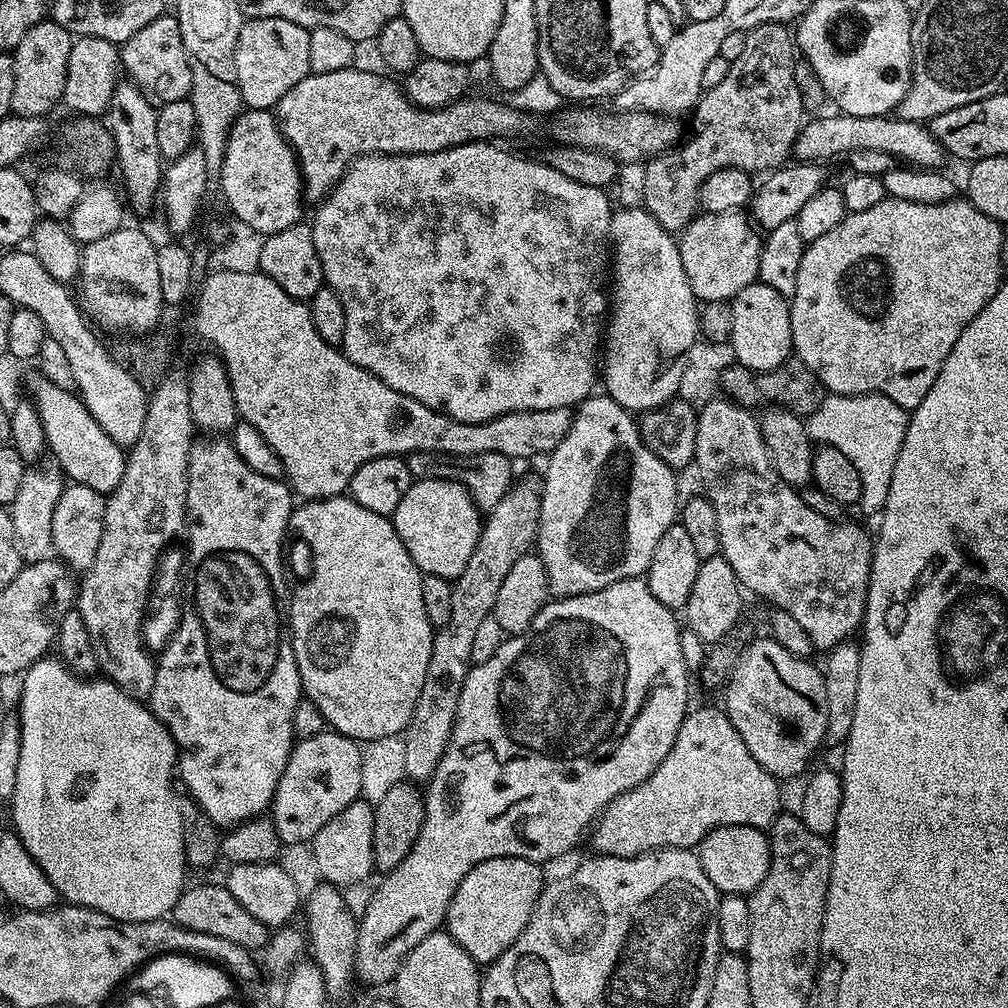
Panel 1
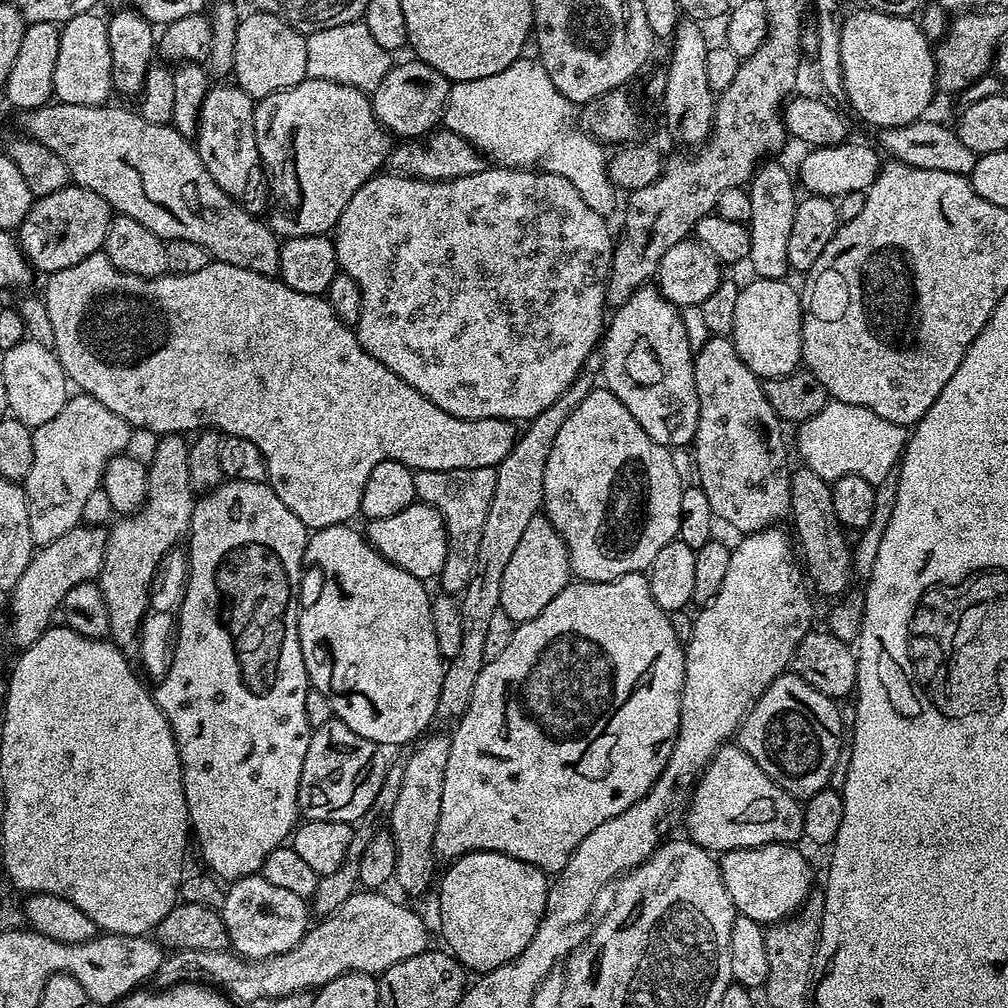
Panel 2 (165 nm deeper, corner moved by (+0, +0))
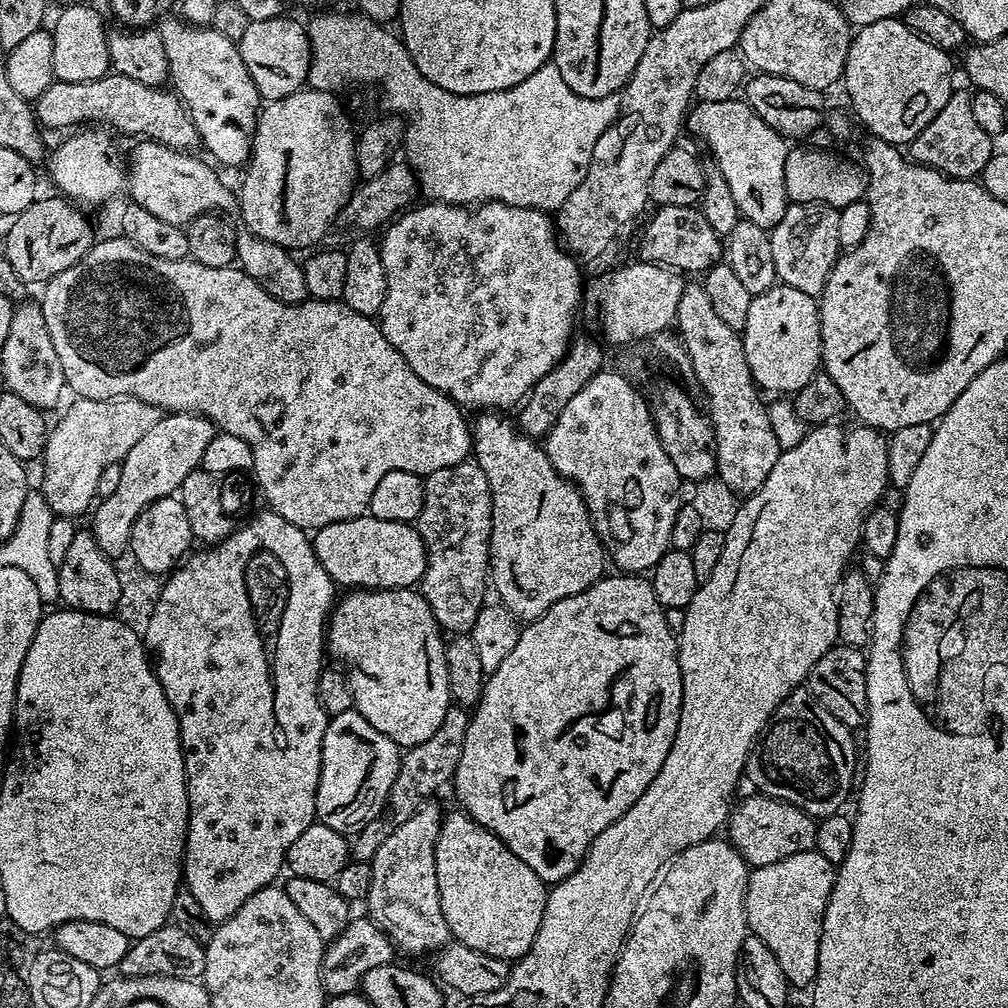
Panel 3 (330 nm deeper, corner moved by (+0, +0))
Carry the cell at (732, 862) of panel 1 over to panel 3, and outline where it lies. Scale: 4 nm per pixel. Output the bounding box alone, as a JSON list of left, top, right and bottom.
[744,850,836,989]

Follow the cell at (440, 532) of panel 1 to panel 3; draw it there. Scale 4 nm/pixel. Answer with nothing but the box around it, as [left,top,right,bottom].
[314,514,428,590]

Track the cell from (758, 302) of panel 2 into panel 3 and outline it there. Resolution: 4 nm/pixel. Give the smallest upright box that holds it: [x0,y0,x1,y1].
[742,282,822,394]

